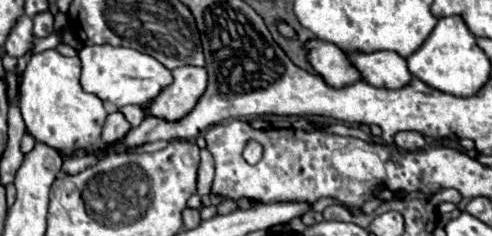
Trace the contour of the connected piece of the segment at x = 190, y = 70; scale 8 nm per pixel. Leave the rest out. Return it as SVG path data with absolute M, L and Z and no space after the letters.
M178 67L172 71L174 83L168 85L144 111L142 107L122 107L120 111L130 121L130 125L138 125L144 115L162 117L168 121L182 119L188 111L192 111L194 103L202 97L208 81L206 67Z

